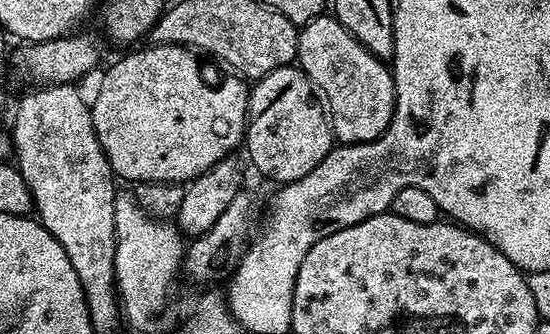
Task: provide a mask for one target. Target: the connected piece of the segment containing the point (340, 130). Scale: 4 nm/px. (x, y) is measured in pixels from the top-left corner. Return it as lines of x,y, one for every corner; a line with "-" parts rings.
322,16
300,27
295,62
312,80
320,97
327,103
329,121
338,143
373,142
391,124
393,110
397,107
392,69
374,56
337,17

